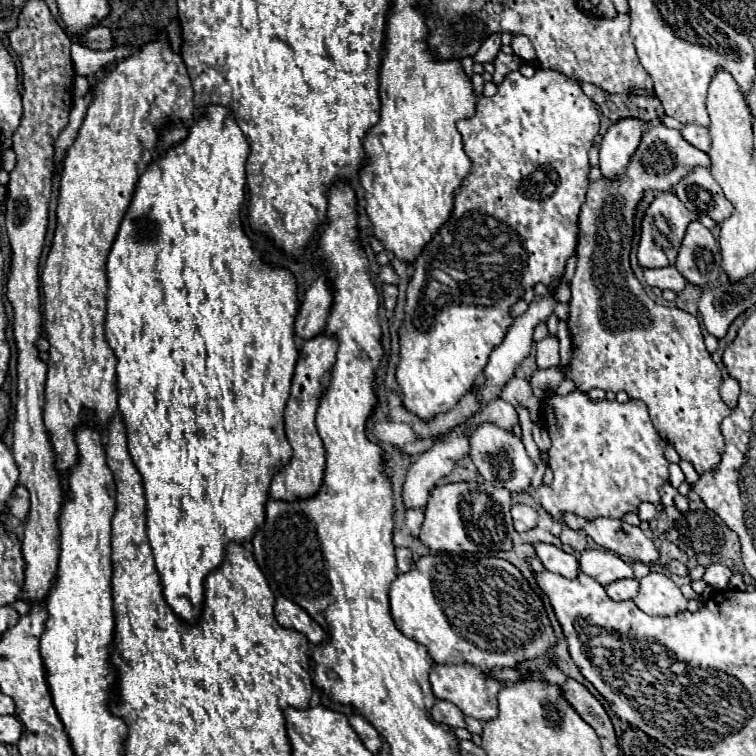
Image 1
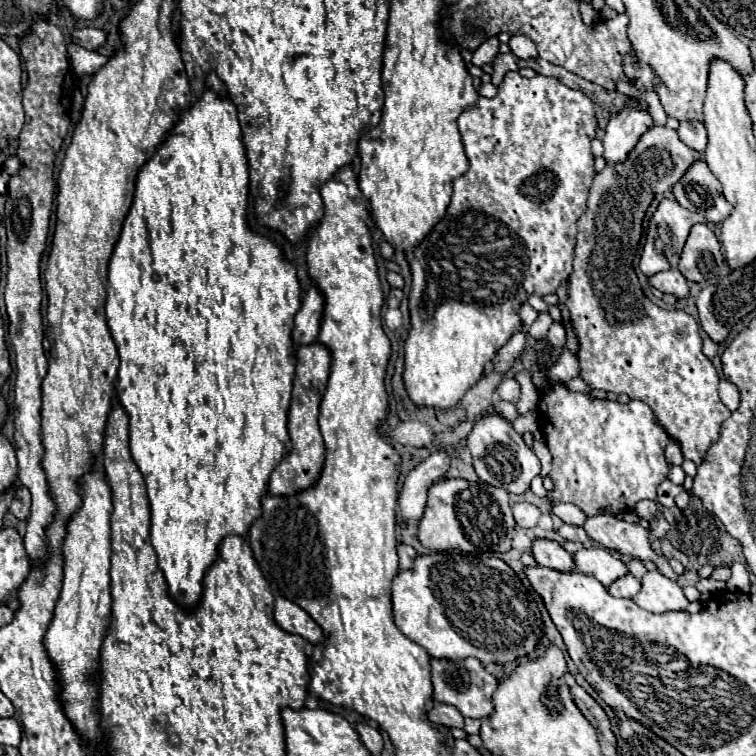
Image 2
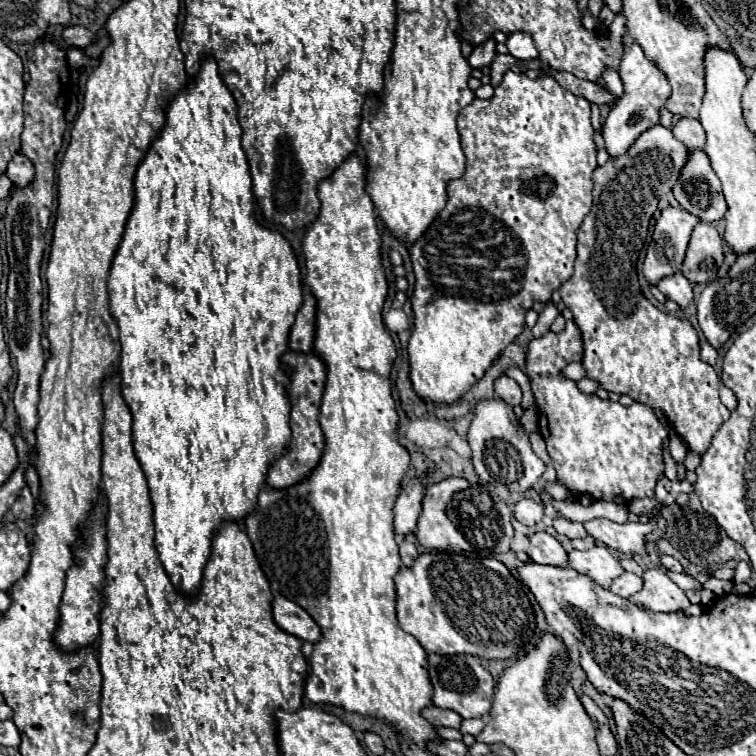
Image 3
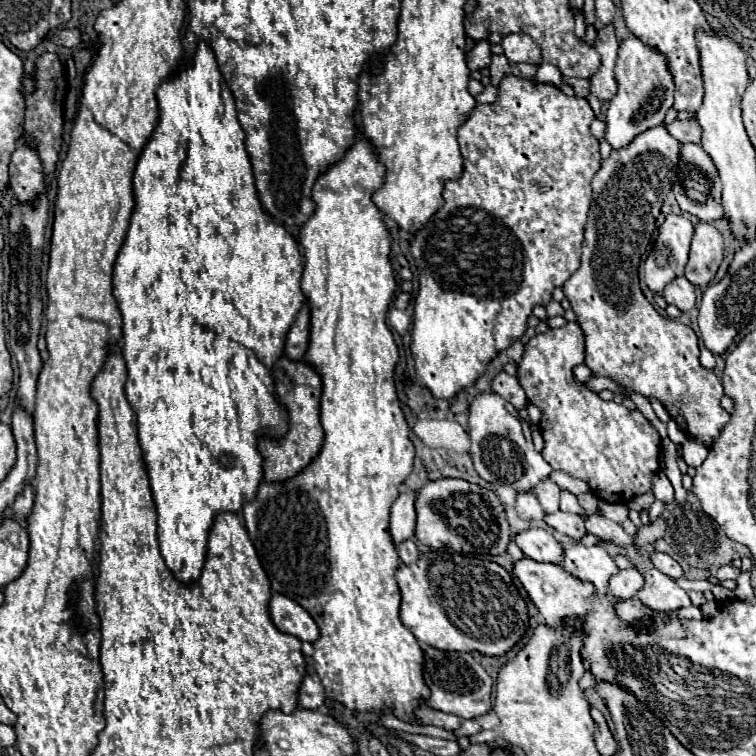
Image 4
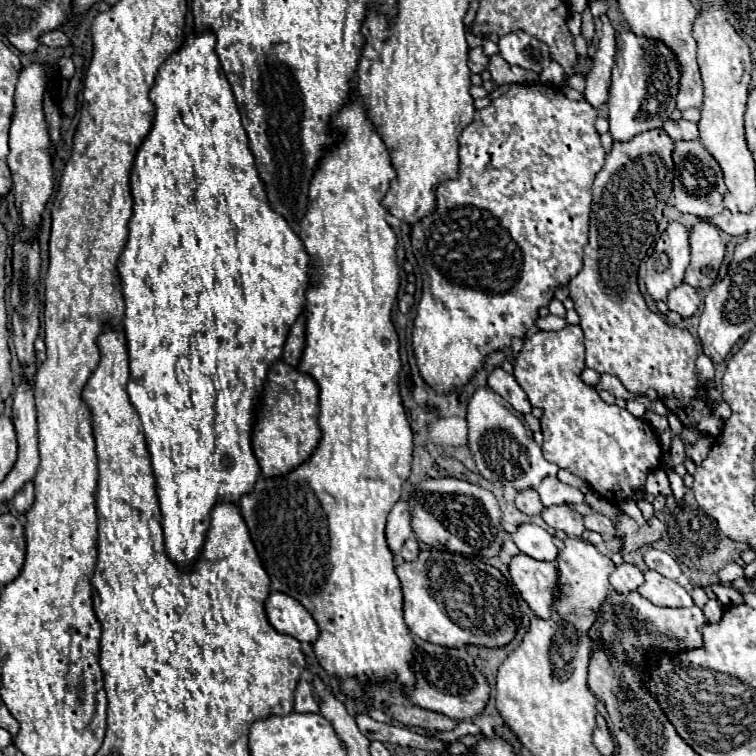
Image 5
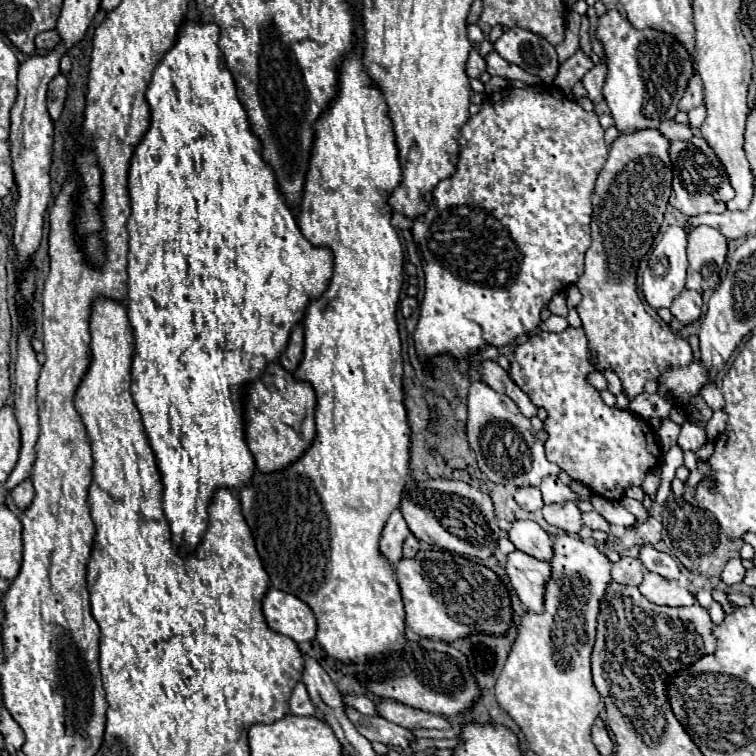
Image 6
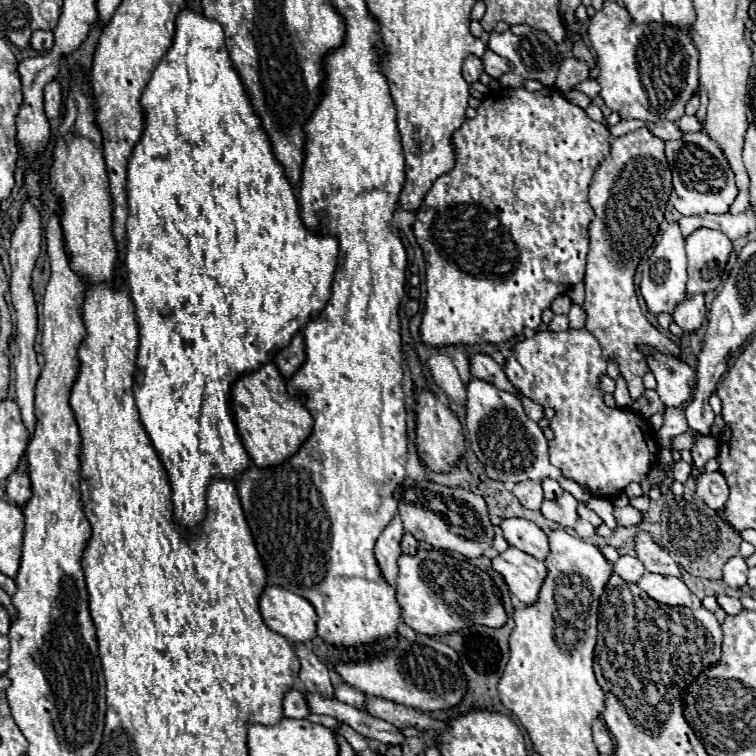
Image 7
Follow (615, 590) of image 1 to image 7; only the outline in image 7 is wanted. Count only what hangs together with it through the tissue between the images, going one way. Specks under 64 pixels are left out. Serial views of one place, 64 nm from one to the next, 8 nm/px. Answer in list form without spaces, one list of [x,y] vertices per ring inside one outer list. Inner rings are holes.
[[[620,556],[614,564],[614,572],[620,574],[626,582],[638,582],[644,574],[644,566],[636,556]]]

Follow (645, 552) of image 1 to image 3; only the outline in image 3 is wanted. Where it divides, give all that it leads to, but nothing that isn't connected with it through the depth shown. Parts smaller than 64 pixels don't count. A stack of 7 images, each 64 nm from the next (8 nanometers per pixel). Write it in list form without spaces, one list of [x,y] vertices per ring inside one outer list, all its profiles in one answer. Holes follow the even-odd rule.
[[[594,518],[590,522],[584,522],[584,528],[596,542],[606,544],[608,548],[632,554],[646,554],[644,536],[652,530],[652,524],[616,524],[606,518]],[[668,572],[668,576],[682,588],[682,590],[702,590],[702,584],[696,580],[696,578],[690,578],[686,574],[674,574],[674,572]]]

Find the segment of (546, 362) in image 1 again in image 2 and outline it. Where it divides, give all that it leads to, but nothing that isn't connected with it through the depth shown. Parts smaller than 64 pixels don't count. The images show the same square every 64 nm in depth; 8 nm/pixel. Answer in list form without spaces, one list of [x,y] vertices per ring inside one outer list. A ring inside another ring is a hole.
[[[554,322],[554,324],[550,326],[546,340],[548,340],[548,344],[554,348],[552,354],[550,354],[550,358],[556,360],[560,348],[562,348],[562,342],[564,342],[564,326],[562,326],[562,322]]]

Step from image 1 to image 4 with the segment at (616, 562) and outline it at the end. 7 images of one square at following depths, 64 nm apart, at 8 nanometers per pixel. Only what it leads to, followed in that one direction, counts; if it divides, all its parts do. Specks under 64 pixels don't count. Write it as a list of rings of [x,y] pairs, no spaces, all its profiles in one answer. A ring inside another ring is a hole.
[[[574,542],[564,550],[560,566],[578,580],[590,582],[598,594],[608,594],[608,578],[618,572],[612,556],[602,546],[588,548],[580,542]]]

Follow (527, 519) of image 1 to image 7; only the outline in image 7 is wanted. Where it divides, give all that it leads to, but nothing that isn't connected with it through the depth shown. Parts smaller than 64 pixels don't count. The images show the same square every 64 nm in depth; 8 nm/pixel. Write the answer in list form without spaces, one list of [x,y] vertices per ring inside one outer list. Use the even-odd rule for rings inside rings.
[[[524,480],[524,482],[516,484],[514,494],[516,494],[516,498],[520,500],[522,506],[532,508],[532,510],[538,510],[542,500],[544,500],[542,486],[540,486],[540,482],[534,482],[534,480]]]

